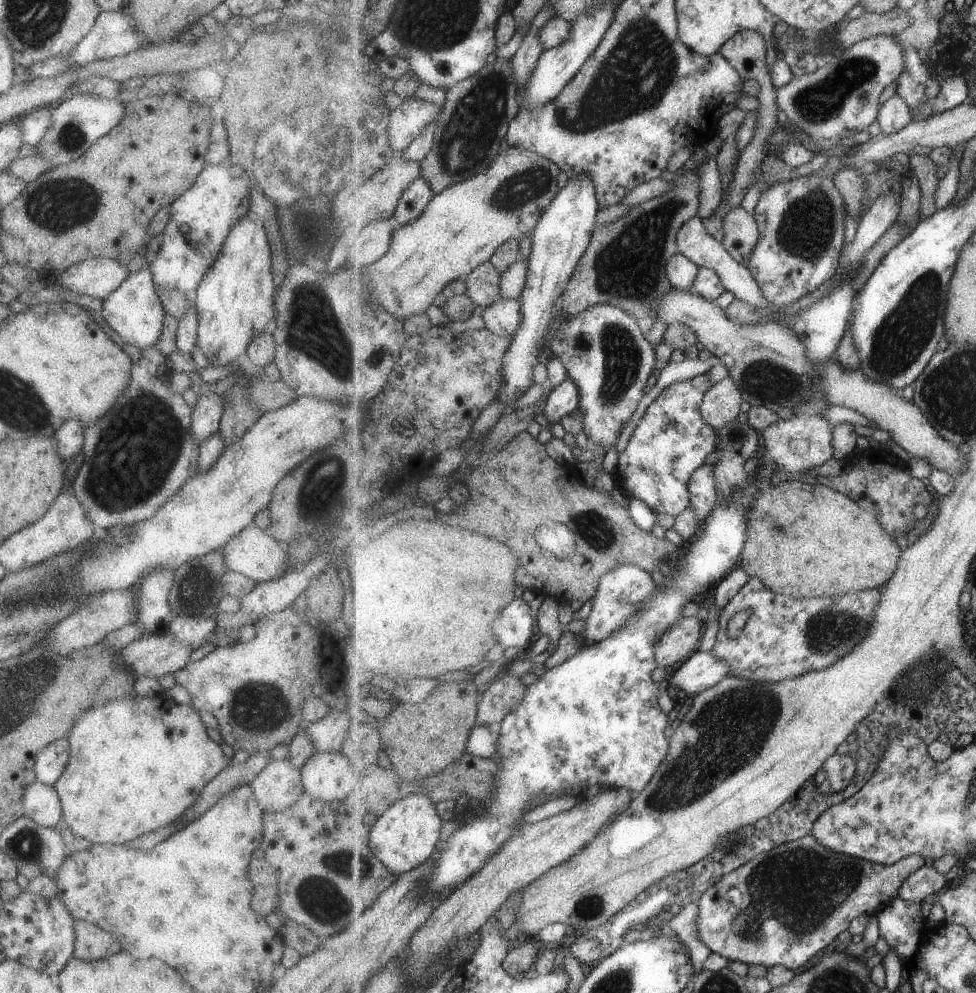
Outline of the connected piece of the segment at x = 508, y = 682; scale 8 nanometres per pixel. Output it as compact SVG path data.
M504 674L483 691L478 724L489 726L495 722L504 723L524 703L527 693L528 686L518 676Z

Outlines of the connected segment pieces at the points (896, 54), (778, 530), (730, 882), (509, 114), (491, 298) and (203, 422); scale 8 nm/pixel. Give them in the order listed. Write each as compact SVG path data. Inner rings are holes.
M894 35L874 36L843 51L838 58L831 59L830 63L818 67L812 74L795 76L790 84L779 89L779 106L787 114L790 122L796 127L800 126L815 141L835 139L855 130L868 131L871 124L879 122L880 96L890 84L901 78L905 71L907 71L907 53L904 52L903 44L900 44Z
M778 478L764 485L760 496L756 496L756 504L752 504L752 518L748 522L750 540L744 550L741 567L751 577L764 580L768 588L780 595L815 598L820 594L824 598L832 596L828 599L835 599L836 596L866 592L868 588L882 588L897 574L906 549L904 542L898 544L899 539L888 532L874 512L864 509L848 494L821 484L806 484L803 480Z
M814 833L796 842L784 844L770 852L756 856L742 868L724 876L712 886L700 900L699 914L691 921L696 924L699 940L712 952L719 953L730 961L740 961L749 966L783 965L791 970L806 966L816 954L838 940L842 932L849 931L852 922L860 916L879 916L896 899L904 884L914 872L926 864L922 854L908 856L892 866L876 864L856 856L846 856L826 848L816 840Z
M504 58L488 64L482 72L448 90L433 150L421 162L423 176L428 178L435 195L494 166L508 145L507 135L512 122L523 108L519 93L512 61Z
M491 261L476 268L476 271L466 278L469 296L479 305L481 311L502 299L502 278L503 275Z
M206 392L198 396L198 401L191 415L192 440L196 444L204 442L214 432L219 433L220 420L223 416L223 398L215 392Z

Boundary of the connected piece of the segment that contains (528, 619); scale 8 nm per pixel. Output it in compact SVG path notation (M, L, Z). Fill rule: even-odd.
M523 596L508 604L499 620L496 620L494 632L502 647L516 647L522 651L537 627L532 606Z

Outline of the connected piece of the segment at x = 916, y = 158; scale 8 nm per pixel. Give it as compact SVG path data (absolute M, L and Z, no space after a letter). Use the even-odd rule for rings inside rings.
M913 154L911 157L911 168L918 176L922 186L922 220L930 220L938 214L936 208L936 192L940 178L938 178L938 164L930 158L930 156L922 156L922 154Z

